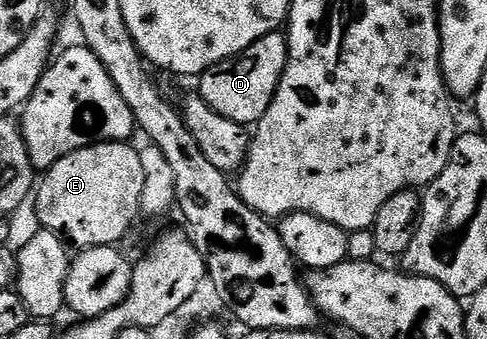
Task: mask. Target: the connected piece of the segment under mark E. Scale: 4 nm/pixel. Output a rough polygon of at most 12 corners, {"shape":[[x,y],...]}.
{"shape":[[128,142],[63,157],[37,219],[74,248],[112,247],[141,215]]}

